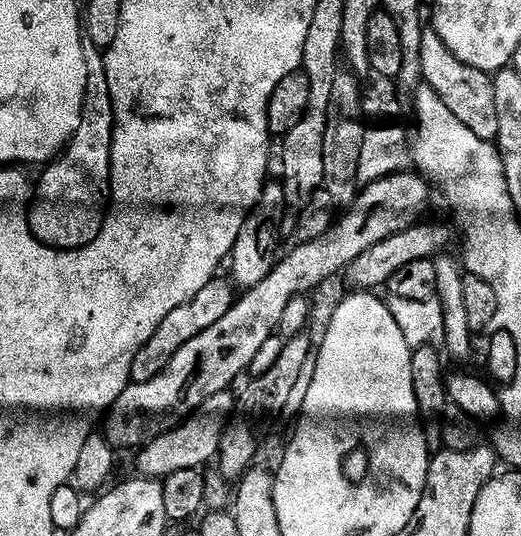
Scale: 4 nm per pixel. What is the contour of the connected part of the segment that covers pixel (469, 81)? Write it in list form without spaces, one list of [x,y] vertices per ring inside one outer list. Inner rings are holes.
[[[432,27],[425,28],[422,35],[422,75],[423,84],[438,91],[442,103],[446,103],[451,113],[458,115],[459,121],[465,127],[470,127],[470,131],[474,131],[478,139],[495,142],[498,120],[497,107],[494,104],[493,78],[480,69],[462,63],[462,59],[455,57],[446,47],[446,43],[442,43],[442,39]]]

